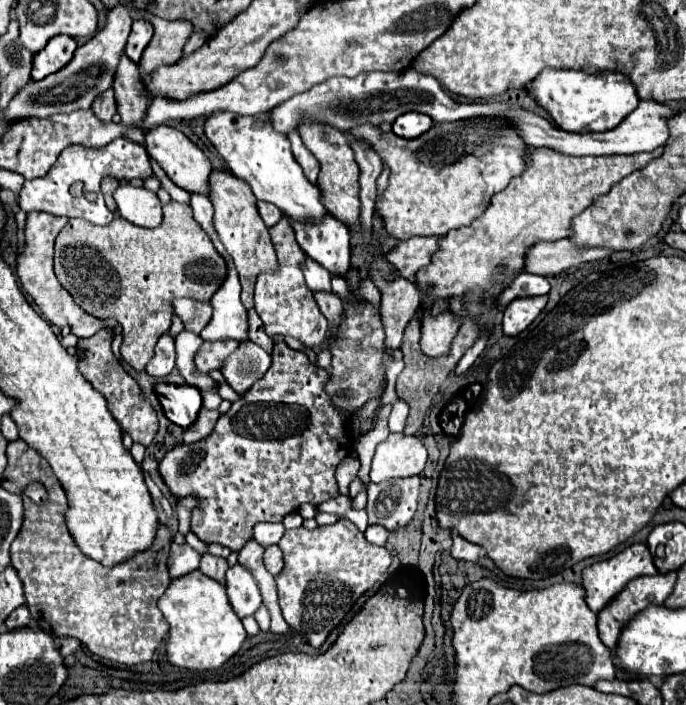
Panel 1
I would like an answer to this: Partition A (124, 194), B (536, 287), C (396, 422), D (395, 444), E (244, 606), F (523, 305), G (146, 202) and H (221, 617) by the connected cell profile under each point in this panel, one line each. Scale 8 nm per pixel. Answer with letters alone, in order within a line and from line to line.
A G
B
C
D
E
F
H

